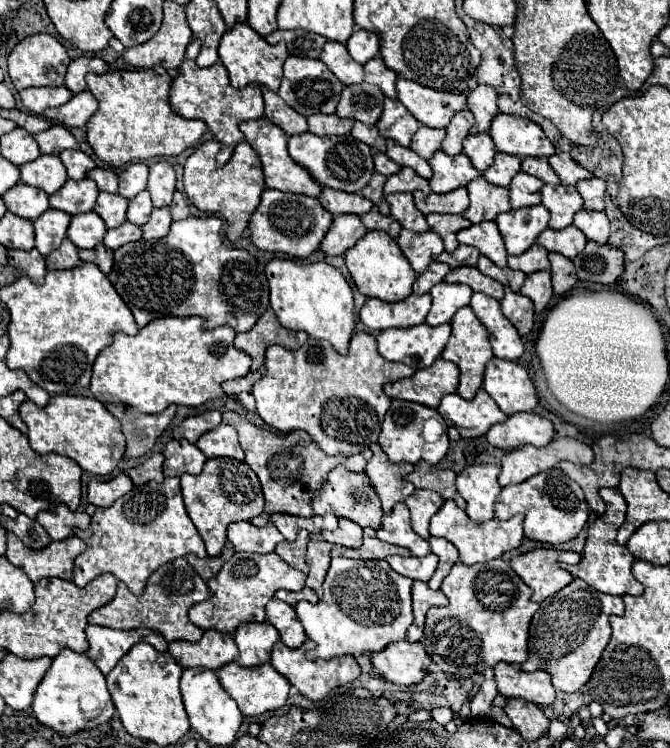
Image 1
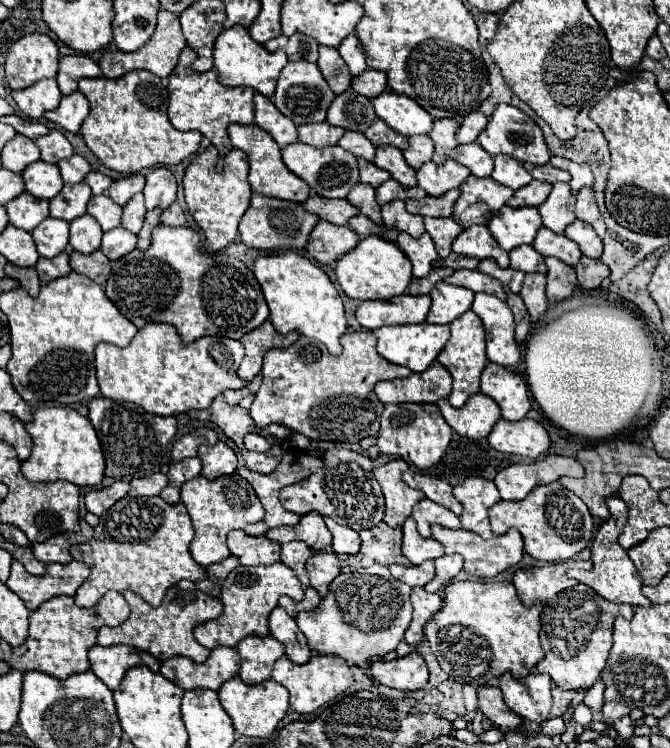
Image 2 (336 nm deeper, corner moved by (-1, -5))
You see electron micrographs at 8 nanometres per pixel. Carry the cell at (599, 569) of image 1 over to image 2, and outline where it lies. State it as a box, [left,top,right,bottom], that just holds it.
[572,496,652,606]

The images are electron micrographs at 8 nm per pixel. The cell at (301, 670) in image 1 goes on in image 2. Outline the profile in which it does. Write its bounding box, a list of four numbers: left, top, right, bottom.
[272,654,354,714]

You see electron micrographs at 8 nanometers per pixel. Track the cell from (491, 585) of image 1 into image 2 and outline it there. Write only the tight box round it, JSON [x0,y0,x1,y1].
[424,582,544,688]

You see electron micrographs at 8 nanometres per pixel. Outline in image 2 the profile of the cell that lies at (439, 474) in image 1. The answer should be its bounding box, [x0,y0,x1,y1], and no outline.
[402,470,462,516]

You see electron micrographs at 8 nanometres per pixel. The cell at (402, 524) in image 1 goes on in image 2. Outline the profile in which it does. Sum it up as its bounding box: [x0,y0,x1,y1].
[402,518,444,566]

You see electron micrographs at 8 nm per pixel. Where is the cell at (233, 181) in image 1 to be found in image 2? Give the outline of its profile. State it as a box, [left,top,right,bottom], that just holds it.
[184,146,250,254]

